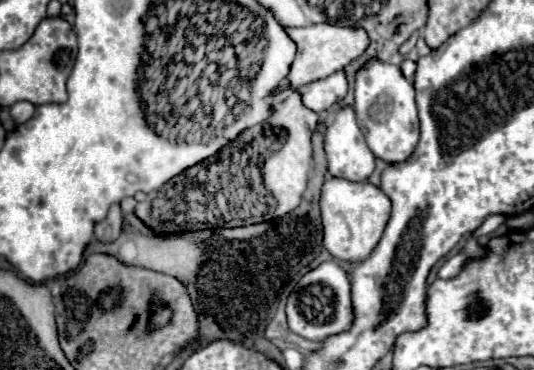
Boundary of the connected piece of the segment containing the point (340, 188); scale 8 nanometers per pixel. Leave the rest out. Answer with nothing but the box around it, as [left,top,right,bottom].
[320,177,390,265]

